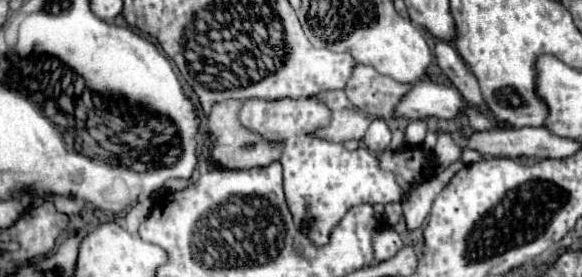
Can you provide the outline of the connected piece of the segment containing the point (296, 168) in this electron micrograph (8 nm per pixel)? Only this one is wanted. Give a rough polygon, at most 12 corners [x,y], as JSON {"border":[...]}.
{"border":[[317,97],[247,99],[245,129],[283,147],[297,227],[317,247],[353,205],[401,203],[369,149],[313,131]]}

